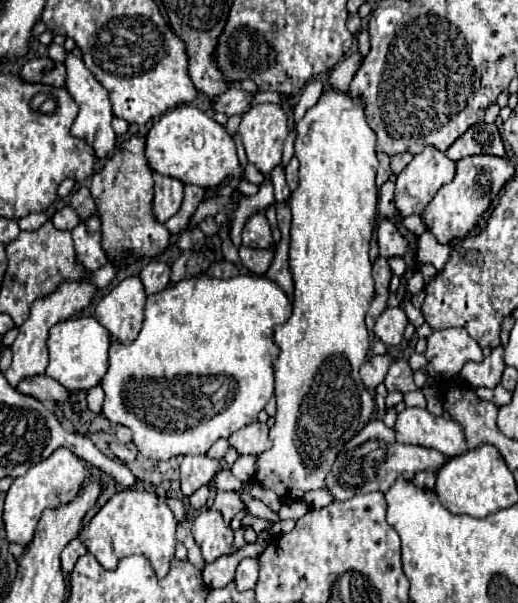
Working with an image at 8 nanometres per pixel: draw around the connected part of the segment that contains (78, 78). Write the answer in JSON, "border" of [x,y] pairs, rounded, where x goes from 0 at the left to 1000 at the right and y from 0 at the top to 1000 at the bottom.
{"border":[[[131,88],[131,95],[127,95],[127,118],[131,118],[127,148],[139,154],[139,161],[147,164],[151,177],[154,177],[154,187],[139,207],[139,224],[162,227],[181,244],[185,260],[201,260],[224,244],[224,224],[220,224],[220,214],[212,207],[220,187],[216,187],[216,171],[212,171],[208,151],[181,131],[181,124],[166,114],[158,98],[143,95],[139,88]]]}

